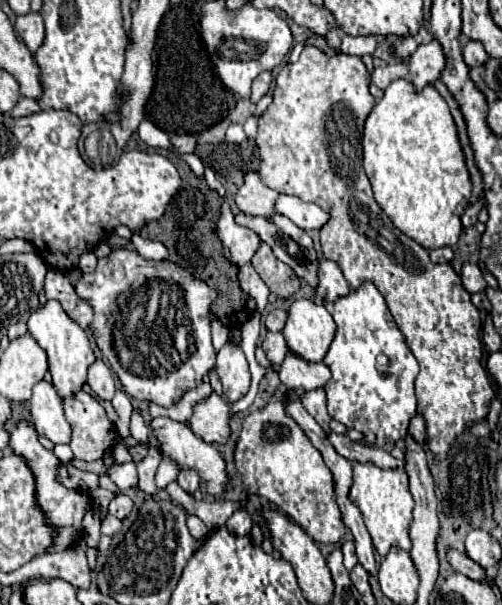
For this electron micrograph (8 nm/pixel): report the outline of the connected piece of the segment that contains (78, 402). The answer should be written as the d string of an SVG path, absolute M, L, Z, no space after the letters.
M81 389L63 399L63 409L73 429L69 445L77 459L97 461L117 443L115 425L93 395Z

